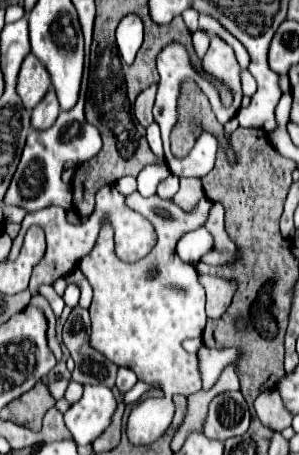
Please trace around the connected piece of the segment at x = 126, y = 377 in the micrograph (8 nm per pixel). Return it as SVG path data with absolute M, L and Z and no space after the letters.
M120 367L120 369L118 369L116 387L118 387L122 393L126 393L128 389L132 389L132 387L136 385L136 381L138 381L138 377L136 377L134 371L130 371L130 369L126 369L126 367Z

